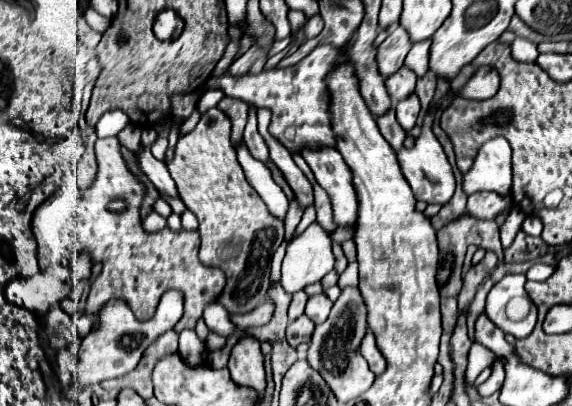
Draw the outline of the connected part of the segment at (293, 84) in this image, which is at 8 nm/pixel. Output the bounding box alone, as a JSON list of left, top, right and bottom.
[206,43,346,153]

